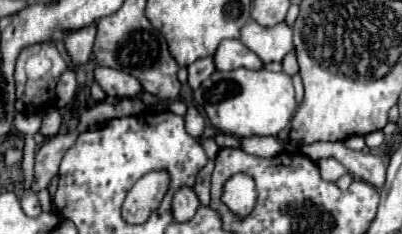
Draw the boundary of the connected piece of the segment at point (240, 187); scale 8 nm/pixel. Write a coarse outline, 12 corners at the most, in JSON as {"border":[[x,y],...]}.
{"border":[[237,173],[227,181],[223,201],[249,215],[257,199],[255,181]]}

